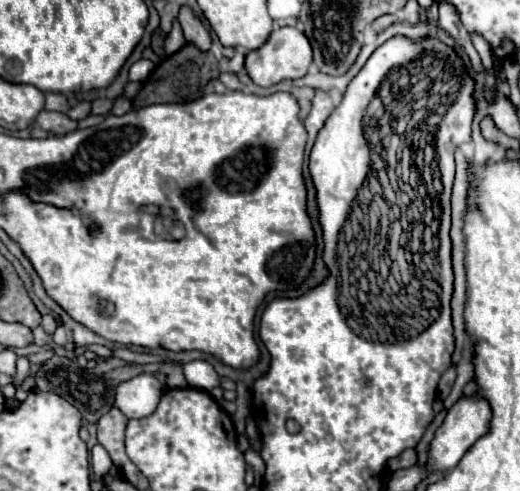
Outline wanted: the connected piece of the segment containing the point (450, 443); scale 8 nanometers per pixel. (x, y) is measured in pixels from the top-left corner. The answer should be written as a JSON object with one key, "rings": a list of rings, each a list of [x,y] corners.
{"rings":[[[468,397],[468,399],[460,399],[446,415],[444,423],[436,429],[434,439],[430,441],[430,449],[428,449],[428,461],[426,461],[426,469],[428,471],[450,471],[458,465],[458,459],[462,459],[462,455],[486,433],[486,427],[490,423],[490,405],[486,403],[486,399],[478,399]]]}

